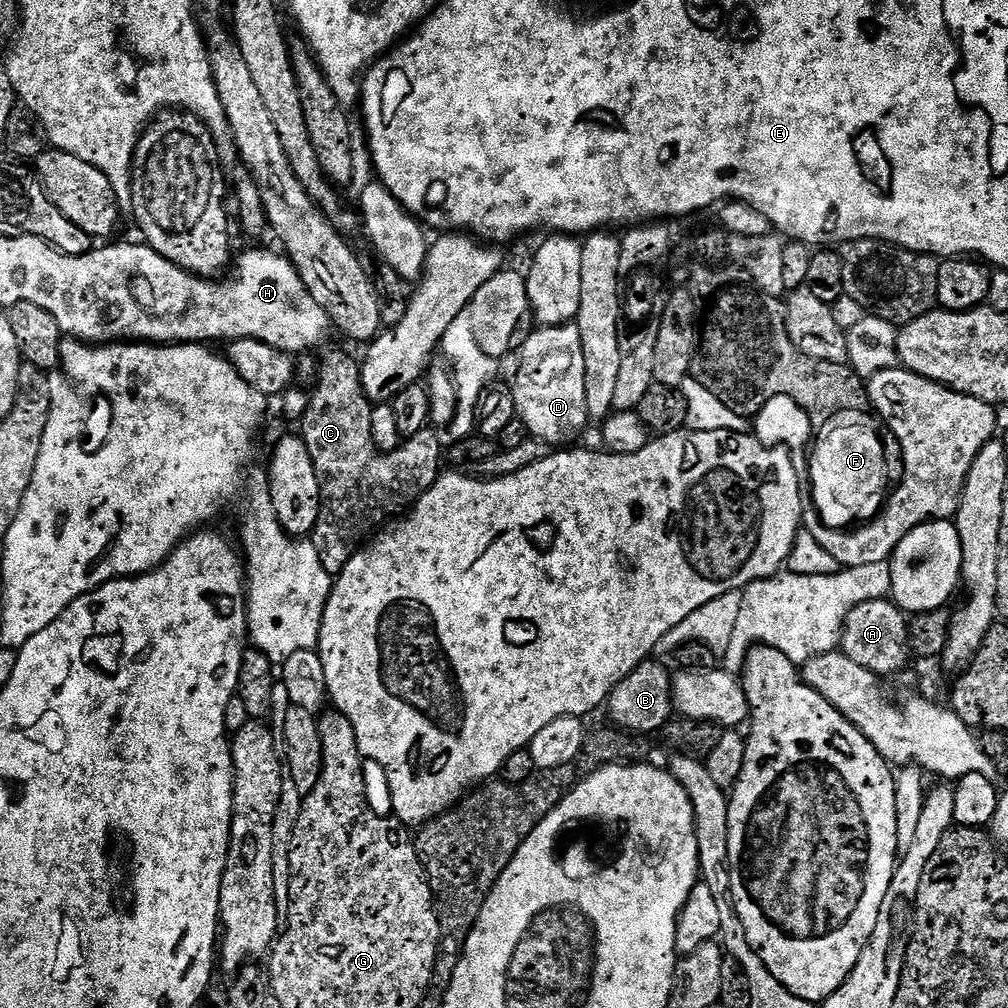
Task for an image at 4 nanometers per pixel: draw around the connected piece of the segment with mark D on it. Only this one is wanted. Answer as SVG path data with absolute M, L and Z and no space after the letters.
M572 322L560 327L540 326L536 330L520 352L516 382L511 385L516 415L528 427L529 437L545 440L547 444L553 446L568 446L573 443L571 440L590 424L586 410L586 358L582 358L582 338L575 323Z

